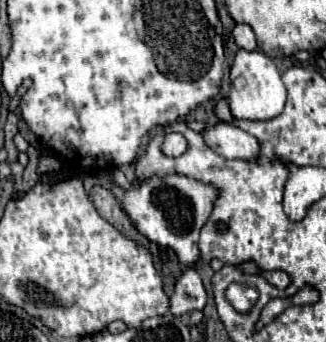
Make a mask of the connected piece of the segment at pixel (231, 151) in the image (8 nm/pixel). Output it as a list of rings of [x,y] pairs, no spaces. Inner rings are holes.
[[[229,123],[211,125],[203,131],[203,137],[205,137],[205,143],[215,153],[227,159],[257,161],[259,157],[259,141],[235,125],[229,125]]]

